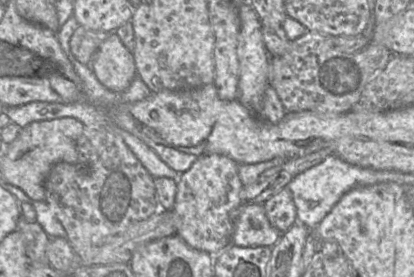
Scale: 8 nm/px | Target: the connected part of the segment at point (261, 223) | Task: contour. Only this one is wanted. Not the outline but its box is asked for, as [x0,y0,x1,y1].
[231,204,281,247]

